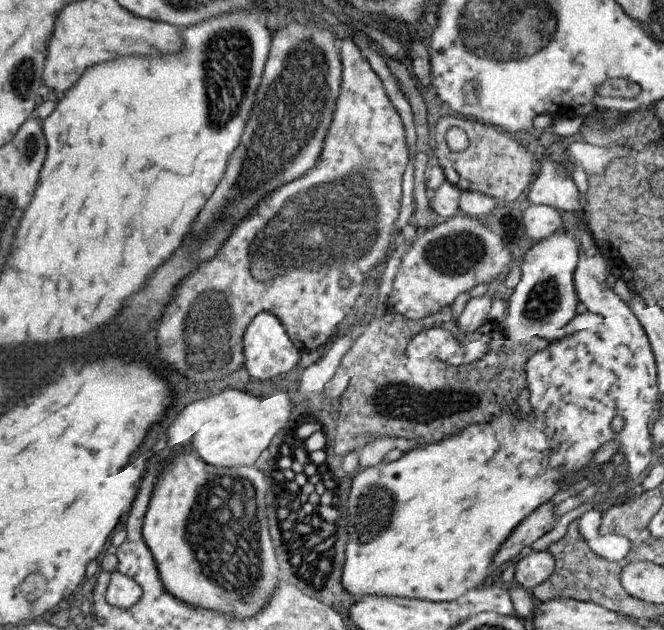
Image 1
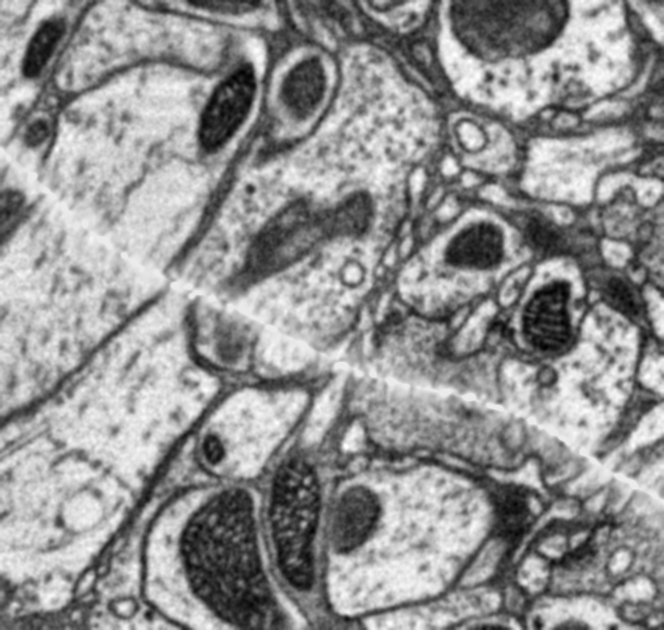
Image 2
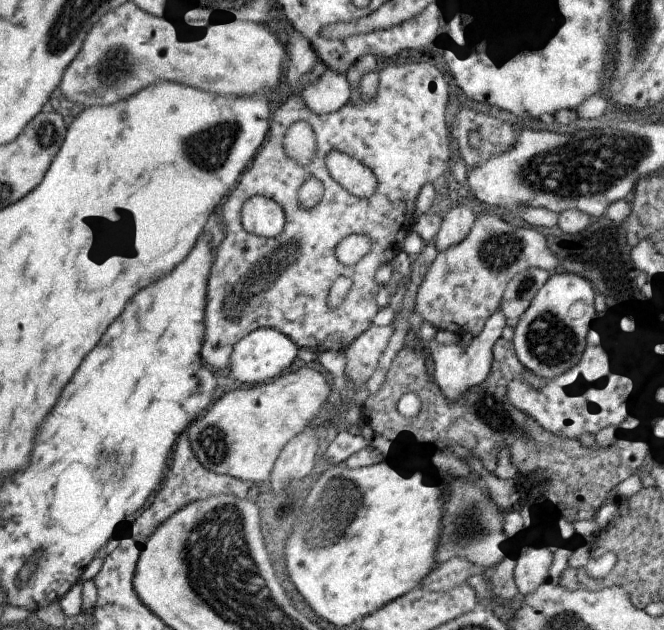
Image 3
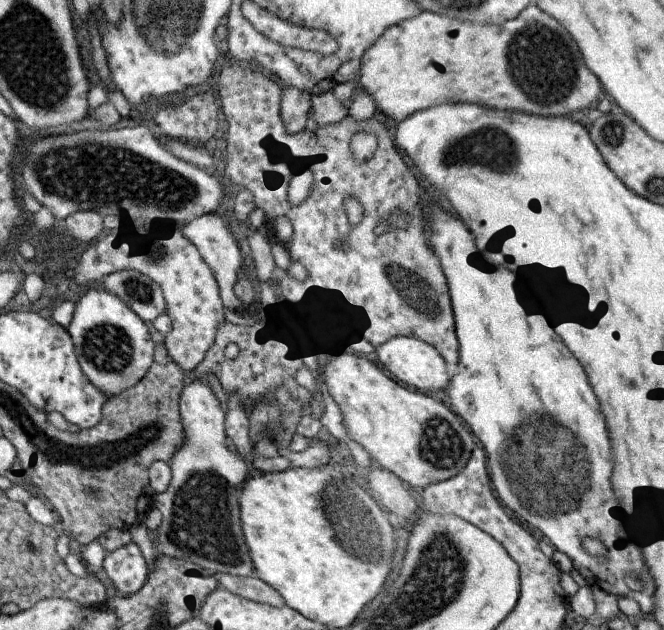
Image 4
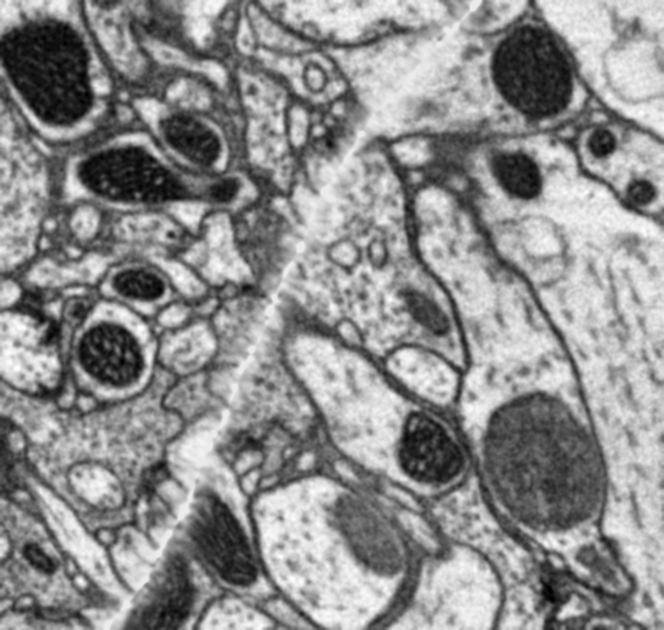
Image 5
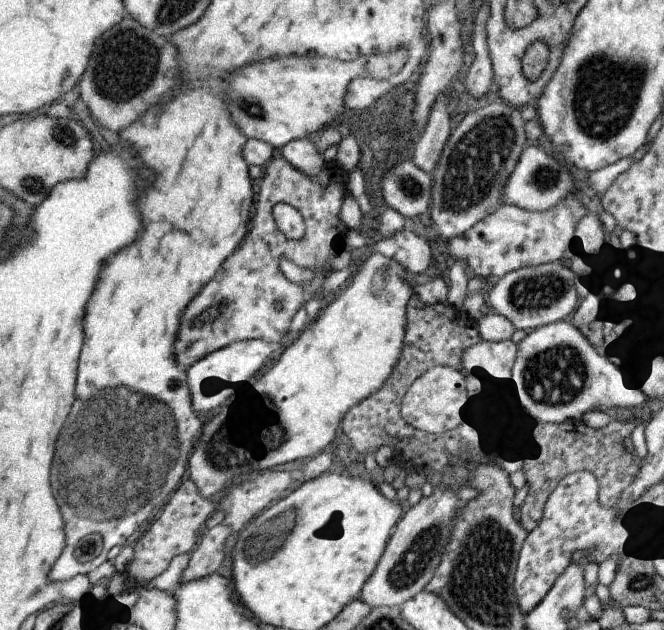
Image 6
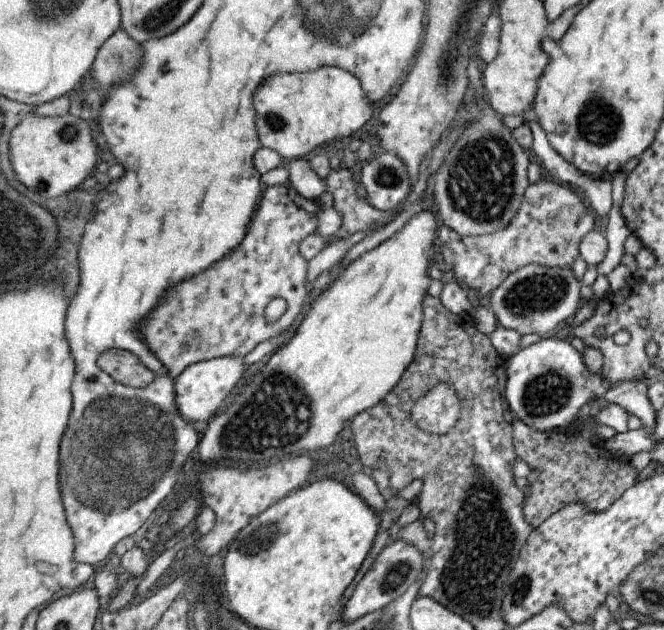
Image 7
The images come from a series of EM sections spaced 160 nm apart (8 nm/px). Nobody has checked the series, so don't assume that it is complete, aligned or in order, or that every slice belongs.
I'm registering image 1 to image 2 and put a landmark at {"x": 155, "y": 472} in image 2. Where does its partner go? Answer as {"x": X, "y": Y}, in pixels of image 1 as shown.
{"x": 161, "y": 464}

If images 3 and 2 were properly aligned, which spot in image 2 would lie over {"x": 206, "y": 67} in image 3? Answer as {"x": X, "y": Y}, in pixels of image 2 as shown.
{"x": 199, "y": 63}

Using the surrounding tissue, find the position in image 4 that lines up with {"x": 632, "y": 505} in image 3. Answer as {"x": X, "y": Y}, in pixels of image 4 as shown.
{"x": 31, "y": 505}

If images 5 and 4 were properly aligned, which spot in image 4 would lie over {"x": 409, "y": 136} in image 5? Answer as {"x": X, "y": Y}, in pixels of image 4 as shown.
{"x": 414, "y": 129}

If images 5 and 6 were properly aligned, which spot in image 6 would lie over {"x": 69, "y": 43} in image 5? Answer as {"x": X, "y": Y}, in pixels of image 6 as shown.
{"x": 598, "y": 50}

